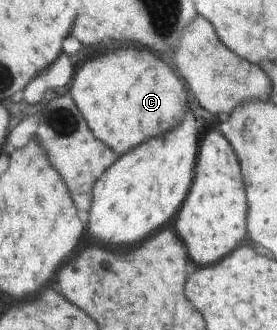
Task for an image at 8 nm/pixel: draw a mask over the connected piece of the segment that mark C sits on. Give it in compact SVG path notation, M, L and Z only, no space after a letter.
M134 45L86 61L73 77L69 94L95 138L110 146L120 156L143 141L170 131L180 123L185 111L189 109L186 89L172 70L171 63L156 53L135 48Z

